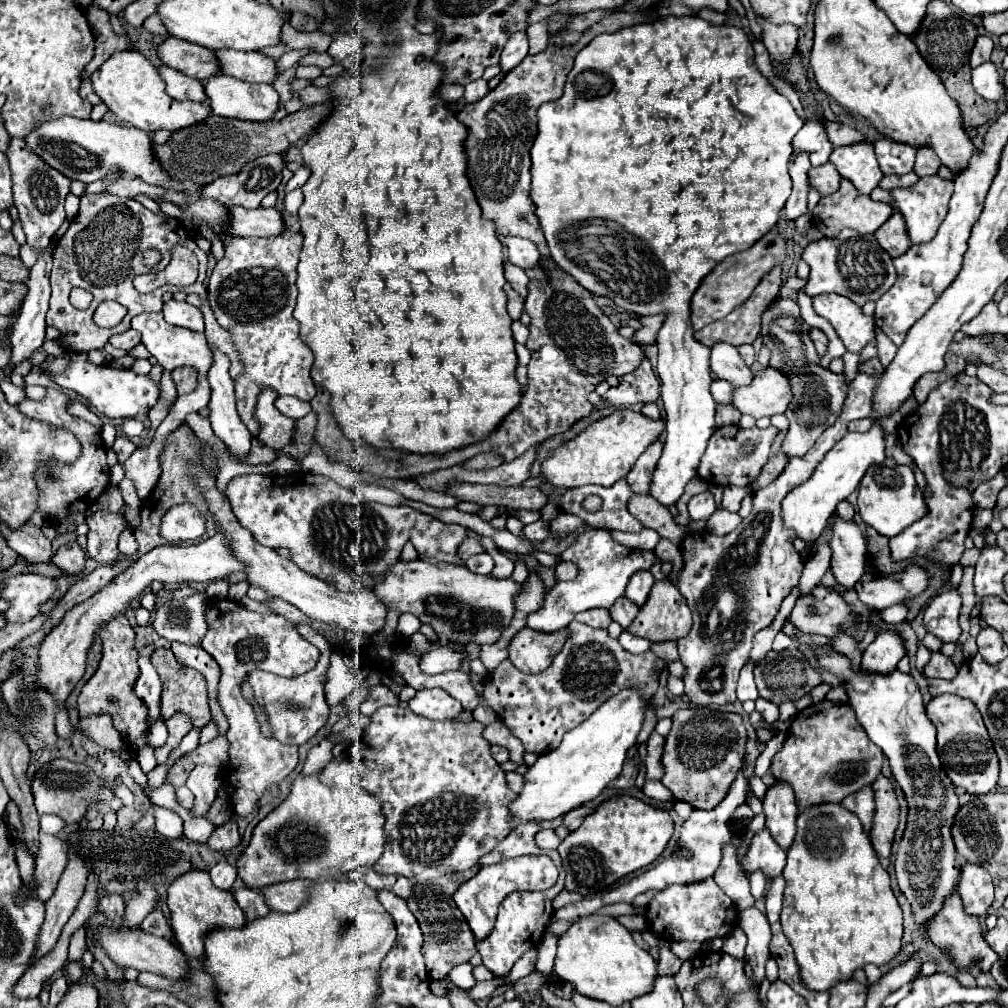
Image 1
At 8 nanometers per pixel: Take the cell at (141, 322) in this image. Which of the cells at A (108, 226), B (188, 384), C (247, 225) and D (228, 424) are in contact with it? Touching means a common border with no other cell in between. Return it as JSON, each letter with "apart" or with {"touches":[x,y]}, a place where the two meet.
{"A":{"touches":[142,313]},"B":{"touches":[191,367]},"C":"apart","D":{"touches":[211,365]}}

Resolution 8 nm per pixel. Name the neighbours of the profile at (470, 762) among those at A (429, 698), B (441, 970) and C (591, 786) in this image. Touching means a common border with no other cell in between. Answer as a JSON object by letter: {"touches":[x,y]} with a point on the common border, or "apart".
{"A":{"touches":[427,717]},"B":{"touches":[422,882]},"C":{"touches":[509,812]}}

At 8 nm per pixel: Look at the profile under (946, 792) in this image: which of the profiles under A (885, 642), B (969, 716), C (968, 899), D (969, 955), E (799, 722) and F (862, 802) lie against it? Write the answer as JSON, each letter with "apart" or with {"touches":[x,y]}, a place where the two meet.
{"A":{"touches":[877,673]},"B":{"touches":[936,747]},"C":{"touches":[960,876]},"D":{"touches":[938,910]},"E":{"touches":[865,730]},"F":"apart"}

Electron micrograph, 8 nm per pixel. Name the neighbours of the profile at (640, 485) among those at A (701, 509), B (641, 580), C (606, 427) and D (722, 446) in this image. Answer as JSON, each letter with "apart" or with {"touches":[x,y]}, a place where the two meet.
{"A":"apart","B":"apart","C":{"touches":[639,457]},"D":"apart"}

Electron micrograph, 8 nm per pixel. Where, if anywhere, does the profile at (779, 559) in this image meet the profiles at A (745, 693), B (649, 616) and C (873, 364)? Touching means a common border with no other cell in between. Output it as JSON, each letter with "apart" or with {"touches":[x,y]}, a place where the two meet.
{"A":{"touches":[738,679]},"B":{"touches":[689,609]},"C":{"touches":[870,374]}}

